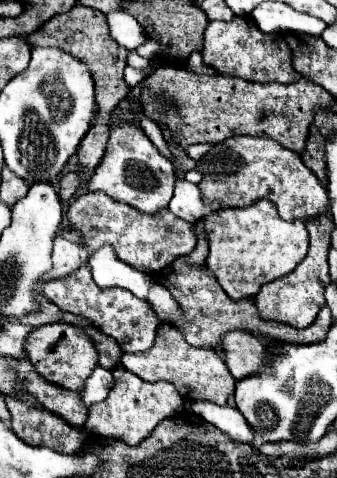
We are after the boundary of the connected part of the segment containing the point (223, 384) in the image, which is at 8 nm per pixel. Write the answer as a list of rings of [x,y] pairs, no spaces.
[[[160,326],[156,332],[156,342],[146,352],[124,354],[122,366],[146,382],[166,380],[176,386],[184,400],[212,400],[220,406],[226,404],[228,396],[234,394],[236,380],[228,372],[222,356],[216,350],[194,348],[184,340],[184,334],[174,326]]]

